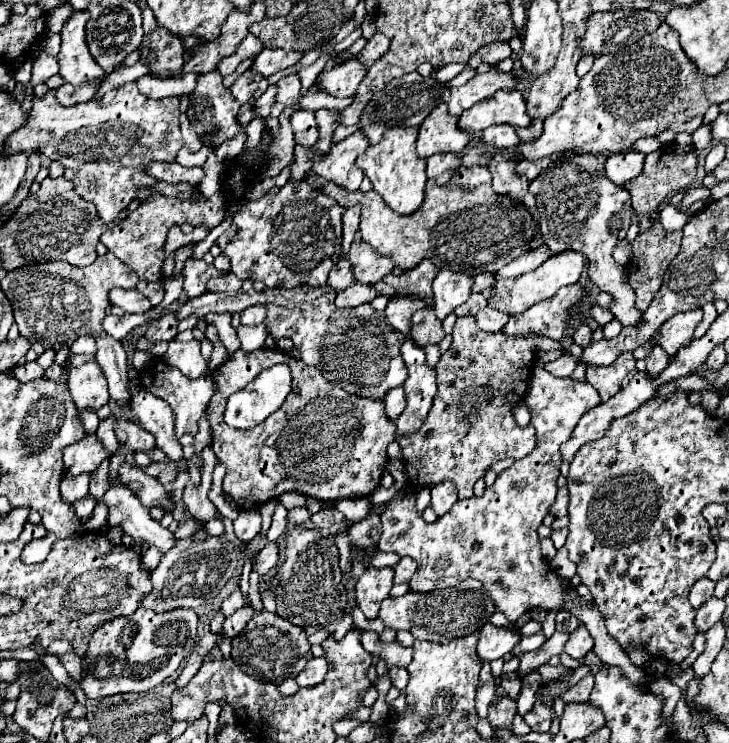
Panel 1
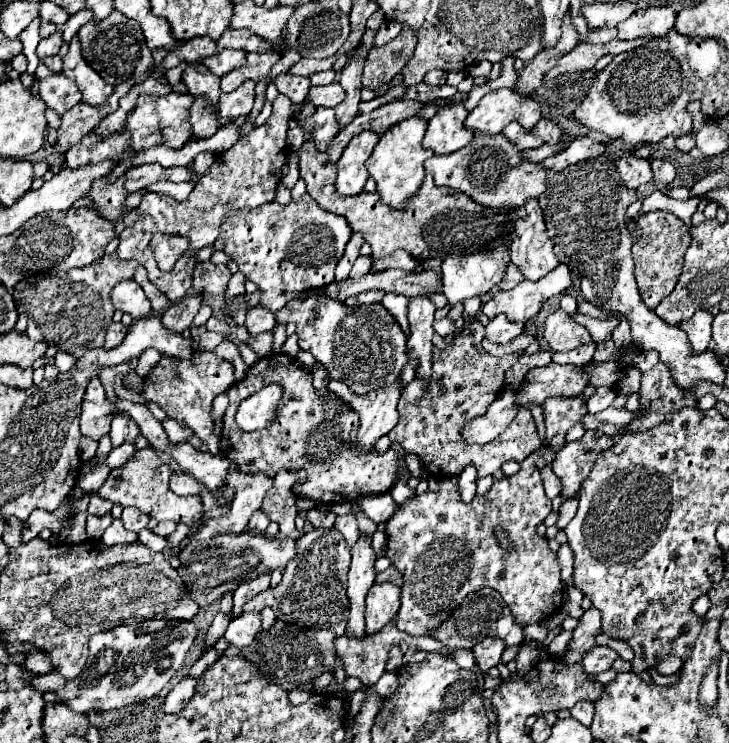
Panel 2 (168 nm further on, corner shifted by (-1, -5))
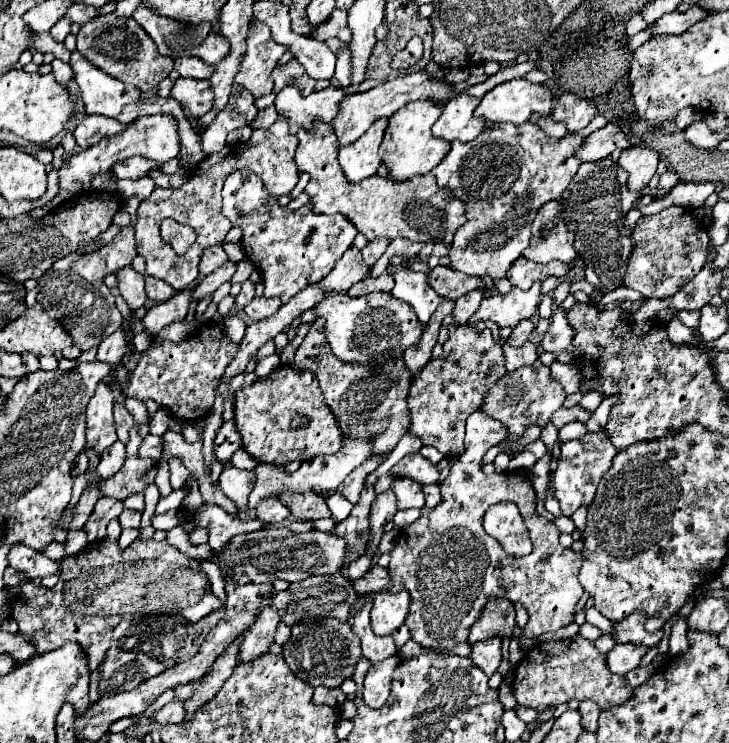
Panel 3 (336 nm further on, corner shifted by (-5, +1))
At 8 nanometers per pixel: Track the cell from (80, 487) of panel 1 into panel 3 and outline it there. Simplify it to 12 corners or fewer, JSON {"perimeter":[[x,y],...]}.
{"perimeter":[[116,441],[102,453],[100,479],[120,471],[126,459],[124,443]]}

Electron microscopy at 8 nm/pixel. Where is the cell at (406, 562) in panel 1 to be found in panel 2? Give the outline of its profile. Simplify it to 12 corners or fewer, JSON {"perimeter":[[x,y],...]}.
{"perimeter":[[396,567],[376,573],[376,583],[402,585],[402,575]]}

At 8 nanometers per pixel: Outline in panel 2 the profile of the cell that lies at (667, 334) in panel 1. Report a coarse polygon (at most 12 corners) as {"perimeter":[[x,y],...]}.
{"perimeter":[[696,311],[680,329],[688,335],[694,353],[712,341],[712,315]]}

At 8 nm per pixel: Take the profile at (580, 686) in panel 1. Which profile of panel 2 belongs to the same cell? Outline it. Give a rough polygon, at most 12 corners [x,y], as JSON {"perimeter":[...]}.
{"perimeter":[[576,703],[570,711],[582,725],[590,727],[594,703]]}

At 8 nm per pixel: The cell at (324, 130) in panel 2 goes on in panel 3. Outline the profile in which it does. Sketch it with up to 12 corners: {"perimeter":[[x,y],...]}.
{"perimeter":[[424,71],[346,95],[332,121],[338,147],[410,101],[464,91]]}

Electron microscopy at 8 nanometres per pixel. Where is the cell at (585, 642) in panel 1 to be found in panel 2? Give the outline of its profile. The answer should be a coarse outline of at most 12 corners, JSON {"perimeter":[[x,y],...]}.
{"perimeter":[[598,645],[586,653],[582,665],[588,675],[608,671],[616,651]]}

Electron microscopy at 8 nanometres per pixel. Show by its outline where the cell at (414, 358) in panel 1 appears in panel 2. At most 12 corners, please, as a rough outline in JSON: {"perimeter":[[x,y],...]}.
{"perimeter":[[408,299],[408,355],[420,359],[416,377],[428,379],[434,303]]}

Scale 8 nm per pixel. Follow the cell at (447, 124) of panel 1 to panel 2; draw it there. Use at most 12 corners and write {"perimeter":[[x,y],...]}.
{"perimeter":[[460,103],[442,107],[428,121],[422,145],[436,155],[466,147],[464,127]]}

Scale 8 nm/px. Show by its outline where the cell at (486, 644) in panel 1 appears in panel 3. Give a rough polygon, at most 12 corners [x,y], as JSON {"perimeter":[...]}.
{"perimeter":[[500,637],[472,645],[472,663],[488,677],[502,661]]}

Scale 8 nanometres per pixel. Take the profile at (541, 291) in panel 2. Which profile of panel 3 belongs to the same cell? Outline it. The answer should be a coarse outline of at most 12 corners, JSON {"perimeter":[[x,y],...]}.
{"perimeter":[[540,281],[522,291],[486,297],[468,323],[490,319],[498,327],[516,327],[534,317]]}

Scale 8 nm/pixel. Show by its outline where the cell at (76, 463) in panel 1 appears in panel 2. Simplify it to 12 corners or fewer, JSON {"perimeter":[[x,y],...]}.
{"perimeter":[[124,443],[106,457],[112,469],[128,463],[136,453],[134,443]]}

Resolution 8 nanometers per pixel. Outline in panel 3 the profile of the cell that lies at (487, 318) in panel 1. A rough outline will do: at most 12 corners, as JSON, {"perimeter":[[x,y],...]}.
{"perimeter":[[520,321],[512,329],[508,341],[512,347],[520,347],[528,341],[534,323]]}

